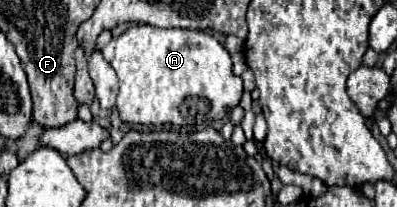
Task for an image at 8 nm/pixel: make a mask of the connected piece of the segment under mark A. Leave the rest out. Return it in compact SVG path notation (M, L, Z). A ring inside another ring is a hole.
M134 25L130 27L126 33L114 37L104 49L102 49L104 59L112 65L112 69L118 75L120 81L120 93L116 97L116 107L120 111L120 119L126 123L142 123L142 125L196 125L198 129L204 127L204 121L212 121L212 119L224 119L242 99L242 79L236 77L232 73L232 61L230 61L230 53L224 49L224 45L220 45L212 35L204 33L204 31L192 31L192 29L158 29L152 25Z

